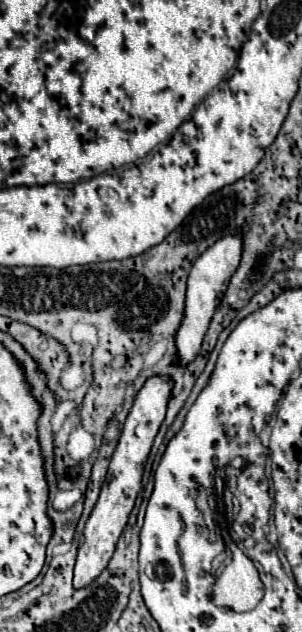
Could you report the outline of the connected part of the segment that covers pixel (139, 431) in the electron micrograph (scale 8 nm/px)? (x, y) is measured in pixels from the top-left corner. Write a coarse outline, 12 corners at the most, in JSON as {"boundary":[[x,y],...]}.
{"boundary":[[145,380],[83,530],[75,588],[105,570],[141,490],[173,380]]}

